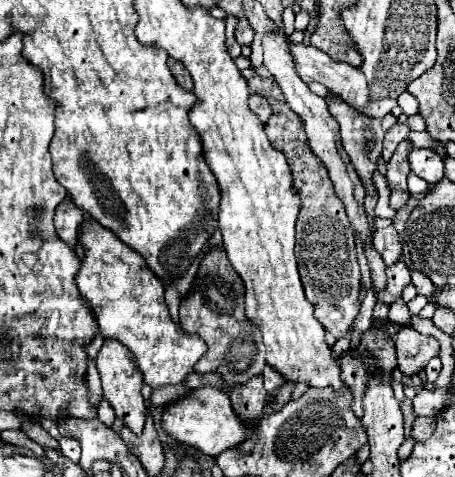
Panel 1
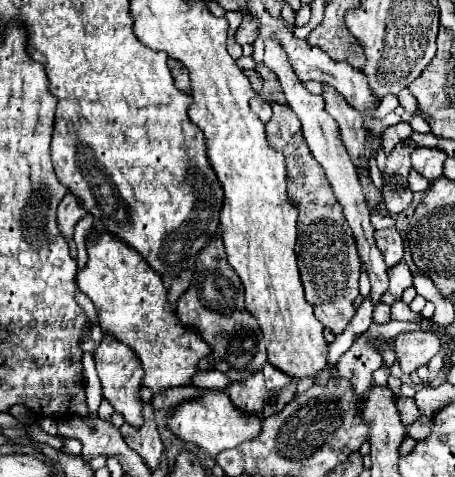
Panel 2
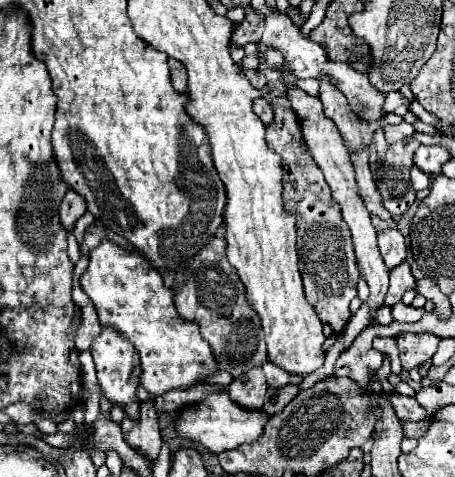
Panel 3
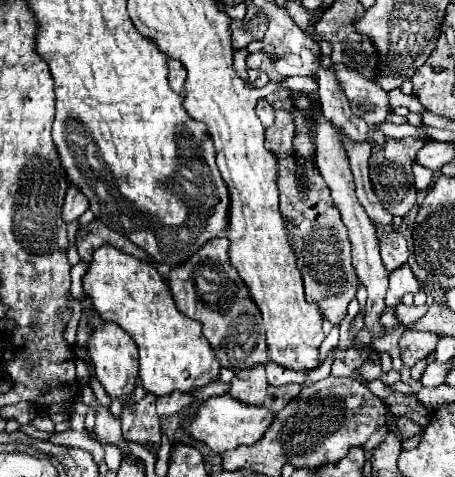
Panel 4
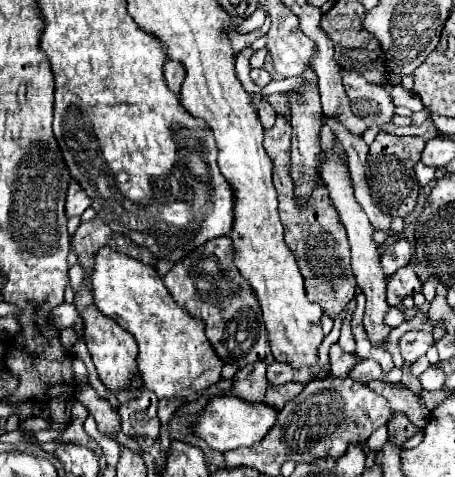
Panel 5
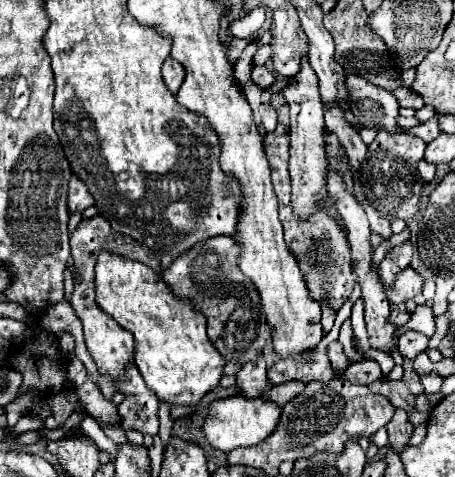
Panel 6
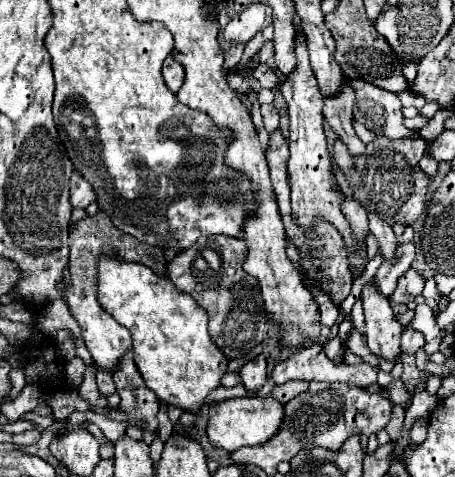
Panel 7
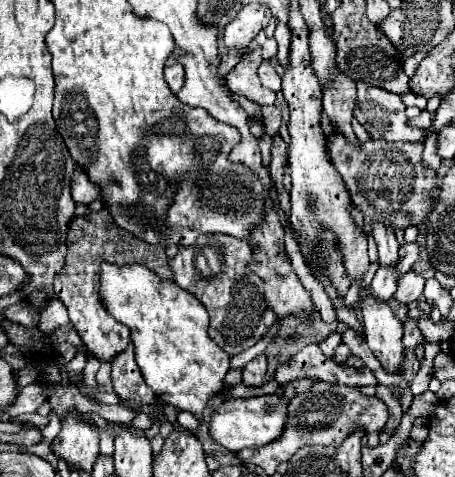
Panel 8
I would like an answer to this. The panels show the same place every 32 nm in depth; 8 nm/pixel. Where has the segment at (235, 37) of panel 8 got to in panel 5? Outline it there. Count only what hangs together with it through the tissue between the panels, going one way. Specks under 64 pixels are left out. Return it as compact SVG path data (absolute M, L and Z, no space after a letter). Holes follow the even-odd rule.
M258 8L252 16L244 18L242 24L240 24L236 30L242 32L242 34L246 34L246 32L250 32L250 30L256 30L256 28L260 28L260 26L264 24L264 18L266 18L266 12L264 12L262 8Z

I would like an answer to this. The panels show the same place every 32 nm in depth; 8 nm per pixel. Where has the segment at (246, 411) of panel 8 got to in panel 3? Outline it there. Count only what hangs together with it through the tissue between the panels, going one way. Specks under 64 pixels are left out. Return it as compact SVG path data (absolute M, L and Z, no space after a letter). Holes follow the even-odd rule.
M220 392L220 394L206 396L198 404L186 406L178 414L178 418L174 422L174 428L182 438L202 444L212 454L220 454L224 450L232 450L232 448L236 448L244 442L258 440L260 432L264 430L264 420L268 420L268 416L262 410L260 412L244 412L244 408L232 404L232 400L226 392Z

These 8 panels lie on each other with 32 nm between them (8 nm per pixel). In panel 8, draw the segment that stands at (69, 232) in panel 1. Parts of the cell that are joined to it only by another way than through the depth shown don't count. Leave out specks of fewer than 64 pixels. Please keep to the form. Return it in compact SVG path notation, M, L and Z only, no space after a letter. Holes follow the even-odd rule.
M74 170L70 186L72 186L74 204L86 204L88 206L90 202L94 202L98 198L98 188L92 182L88 182L88 176L84 176L84 172L80 172L80 170Z

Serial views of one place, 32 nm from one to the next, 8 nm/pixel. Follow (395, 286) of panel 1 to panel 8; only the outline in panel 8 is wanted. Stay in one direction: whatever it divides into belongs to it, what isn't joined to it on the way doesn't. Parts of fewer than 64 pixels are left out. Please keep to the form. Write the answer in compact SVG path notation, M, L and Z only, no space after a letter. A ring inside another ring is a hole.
M414 270L406 272L400 276L400 282L398 282L398 290L394 294L394 300L398 300L400 304L410 304L414 300L418 300L424 292L424 278L420 274L416 274Z

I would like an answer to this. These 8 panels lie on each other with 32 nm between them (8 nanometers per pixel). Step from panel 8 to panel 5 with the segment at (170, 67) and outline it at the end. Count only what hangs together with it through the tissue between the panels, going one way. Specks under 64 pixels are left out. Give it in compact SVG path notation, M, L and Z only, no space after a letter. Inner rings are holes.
M166 60L166 66L164 66L164 74L166 74L166 82L168 82L168 88L176 94L180 94L180 86L184 82L184 76L186 76L186 70L180 62L176 60Z

